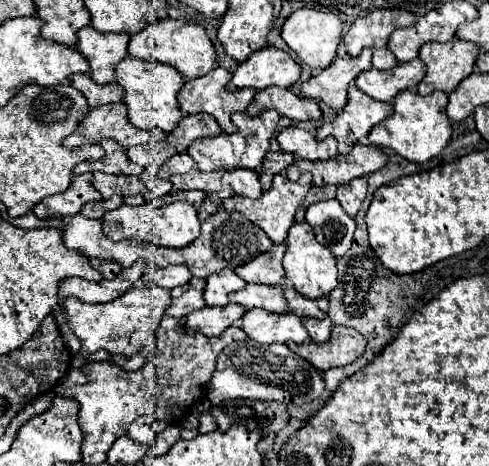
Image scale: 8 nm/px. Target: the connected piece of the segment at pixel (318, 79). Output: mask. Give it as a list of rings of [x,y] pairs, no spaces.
[[[362,50],[360,56],[344,56],[336,58],[328,68],[320,74],[312,76],[302,84],[302,94],[310,100],[320,100],[334,110],[342,110],[346,106],[346,90],[356,80],[362,70],[370,68],[372,50]]]

